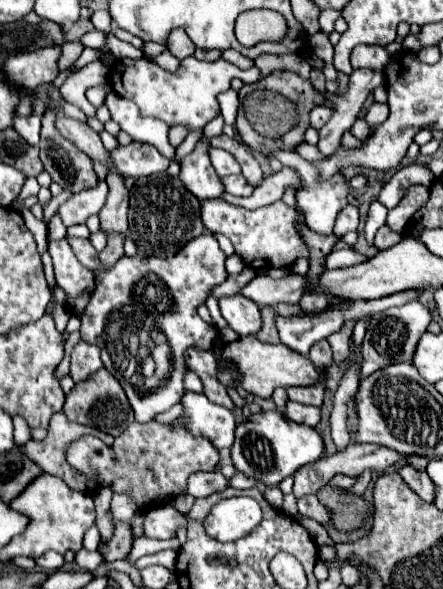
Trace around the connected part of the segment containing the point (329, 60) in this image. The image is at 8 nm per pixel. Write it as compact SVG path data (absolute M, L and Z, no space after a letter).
M320 31L309 38L309 44L313 53L324 62L323 73L326 79L335 80L337 71L333 65L334 46L329 40L328 34Z

